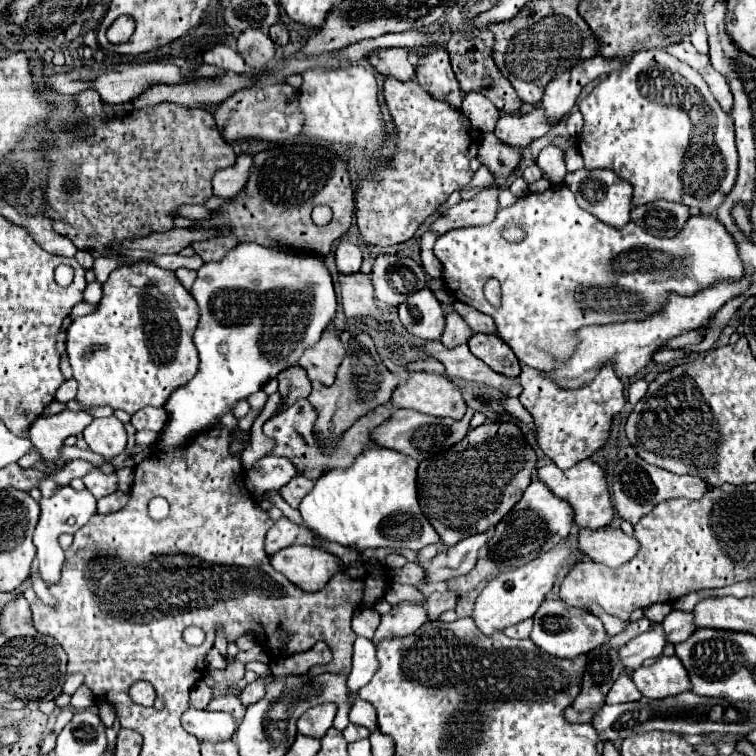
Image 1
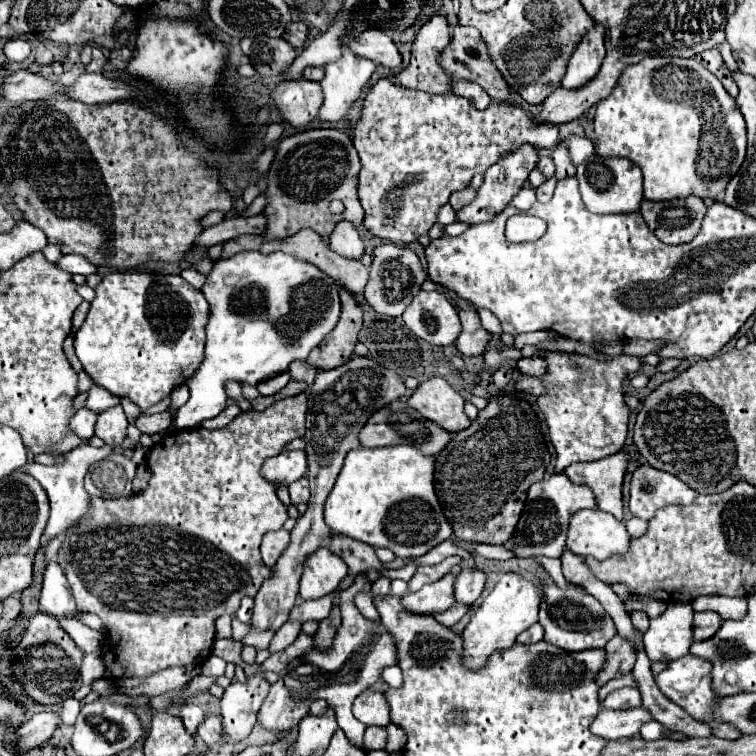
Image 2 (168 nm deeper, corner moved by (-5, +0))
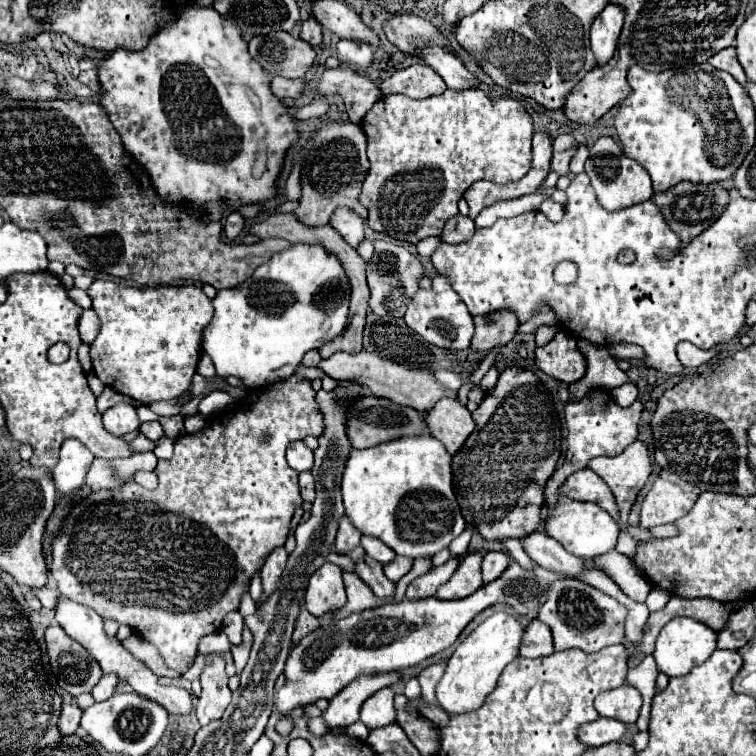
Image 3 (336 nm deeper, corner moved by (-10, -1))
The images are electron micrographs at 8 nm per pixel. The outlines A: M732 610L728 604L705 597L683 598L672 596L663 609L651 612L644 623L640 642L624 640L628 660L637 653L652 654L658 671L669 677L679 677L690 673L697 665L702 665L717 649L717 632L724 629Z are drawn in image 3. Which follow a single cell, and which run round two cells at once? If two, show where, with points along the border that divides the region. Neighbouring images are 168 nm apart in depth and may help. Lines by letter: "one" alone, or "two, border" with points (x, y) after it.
A: two, border (716, 632), (695, 618), (686, 615), (675, 616), (658, 631), (651, 652)

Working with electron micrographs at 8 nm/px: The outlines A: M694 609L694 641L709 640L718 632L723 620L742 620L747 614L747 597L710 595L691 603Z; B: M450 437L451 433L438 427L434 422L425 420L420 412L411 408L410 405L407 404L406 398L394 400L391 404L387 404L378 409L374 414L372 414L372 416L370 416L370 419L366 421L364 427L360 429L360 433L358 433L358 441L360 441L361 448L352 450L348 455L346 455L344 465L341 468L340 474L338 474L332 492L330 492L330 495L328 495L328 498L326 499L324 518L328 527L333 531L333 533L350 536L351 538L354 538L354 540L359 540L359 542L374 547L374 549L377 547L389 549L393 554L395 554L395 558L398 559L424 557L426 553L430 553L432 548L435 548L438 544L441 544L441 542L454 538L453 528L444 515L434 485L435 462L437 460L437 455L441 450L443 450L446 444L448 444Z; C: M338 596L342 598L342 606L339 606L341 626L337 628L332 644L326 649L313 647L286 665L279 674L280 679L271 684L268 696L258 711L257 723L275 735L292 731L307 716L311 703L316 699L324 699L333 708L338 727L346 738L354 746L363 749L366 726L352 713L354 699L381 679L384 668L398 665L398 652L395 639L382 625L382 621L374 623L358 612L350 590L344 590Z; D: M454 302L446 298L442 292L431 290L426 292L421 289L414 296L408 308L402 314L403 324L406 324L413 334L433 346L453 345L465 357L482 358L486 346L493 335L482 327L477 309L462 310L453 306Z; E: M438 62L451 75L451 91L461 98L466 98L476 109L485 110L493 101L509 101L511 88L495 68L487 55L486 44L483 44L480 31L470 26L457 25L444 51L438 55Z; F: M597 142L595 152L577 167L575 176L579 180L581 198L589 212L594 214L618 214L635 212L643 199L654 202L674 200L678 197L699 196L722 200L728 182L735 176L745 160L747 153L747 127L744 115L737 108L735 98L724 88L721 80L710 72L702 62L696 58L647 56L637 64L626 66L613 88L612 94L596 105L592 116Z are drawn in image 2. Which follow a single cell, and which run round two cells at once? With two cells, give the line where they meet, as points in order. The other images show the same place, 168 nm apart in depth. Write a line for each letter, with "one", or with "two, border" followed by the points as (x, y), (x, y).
A: two, border (695, 612), (711, 610), (715, 611), (723, 619)
B: two, border (361, 447), (378, 447), (402, 443), (417, 447), (425, 454), (436, 455)
C: one
D: two, border (459, 309), (457, 314), (461, 332), (457, 336), (454, 345)
E: two, border (451, 77), (461, 77), (474, 81), (493, 100)
F: two, border (595, 151), (602, 156), (624, 156), (631, 159), (642, 174), (643, 198)

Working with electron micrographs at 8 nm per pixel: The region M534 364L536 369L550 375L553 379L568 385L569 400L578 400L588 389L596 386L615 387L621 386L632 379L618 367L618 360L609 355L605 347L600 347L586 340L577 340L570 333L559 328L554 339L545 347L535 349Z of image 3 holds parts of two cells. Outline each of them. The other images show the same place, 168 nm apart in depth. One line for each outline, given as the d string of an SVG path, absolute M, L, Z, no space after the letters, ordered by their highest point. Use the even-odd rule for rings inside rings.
M559 328L545 347L535 349L536 369L564 385L571 386L585 377L587 362L578 349L578 340Z
M578 340L578 349L587 362L585 377L568 386L569 400L578 400L588 389L596 386L621 386L632 379L618 367L618 360L609 355L605 347L586 340Z

